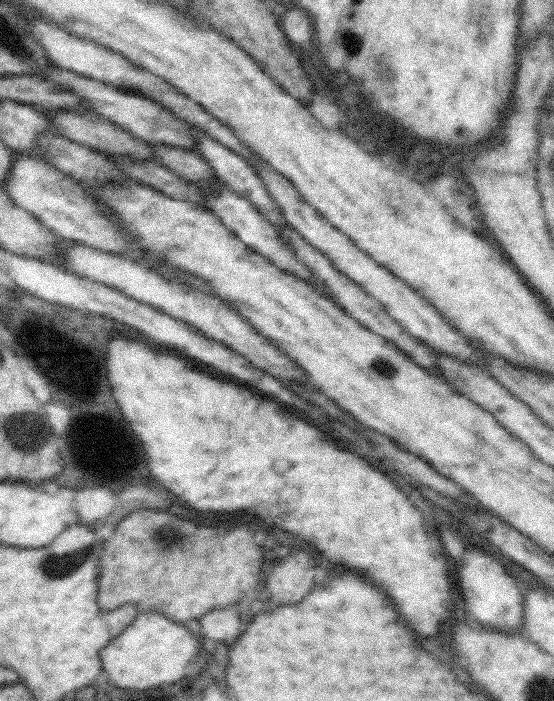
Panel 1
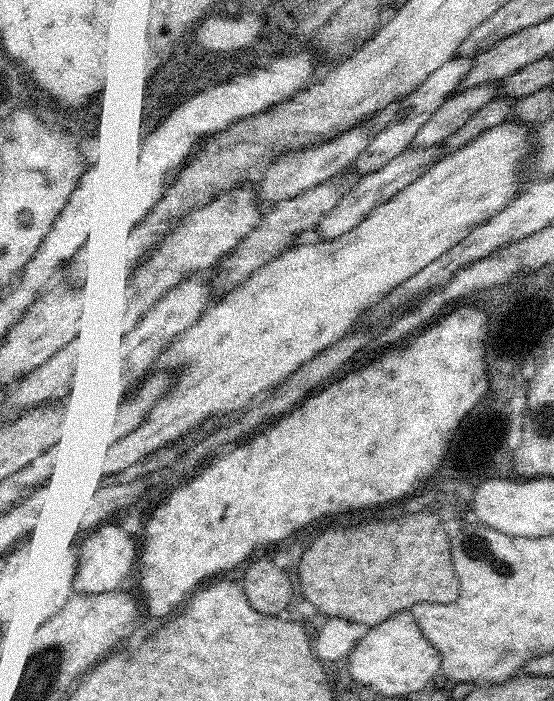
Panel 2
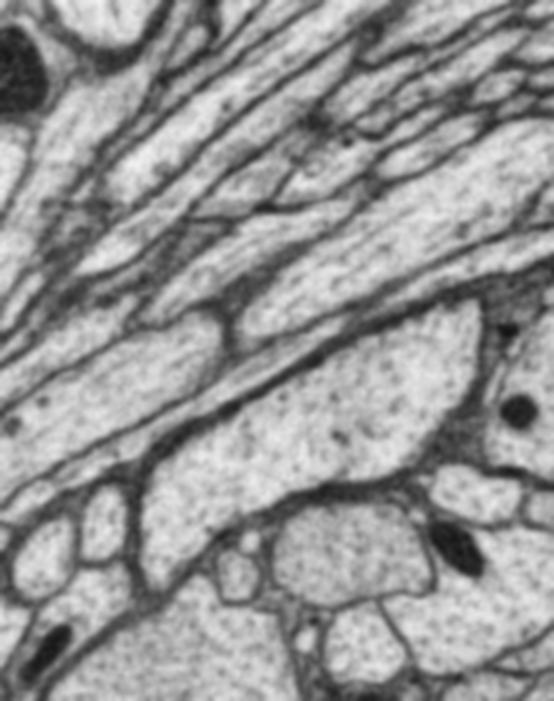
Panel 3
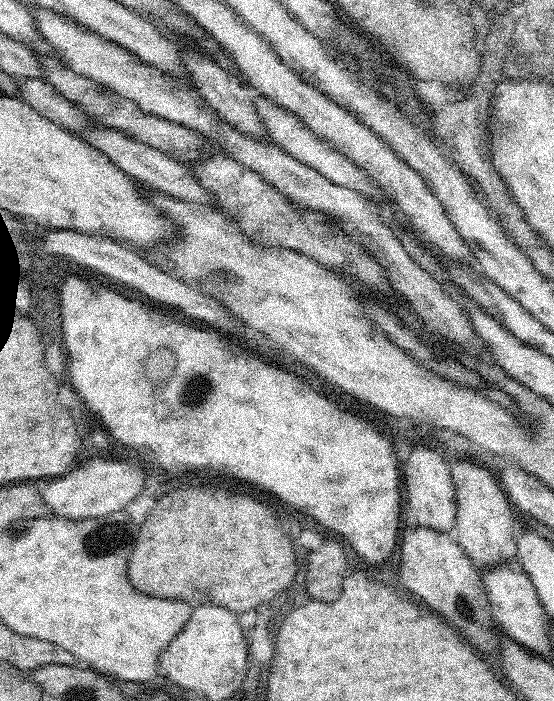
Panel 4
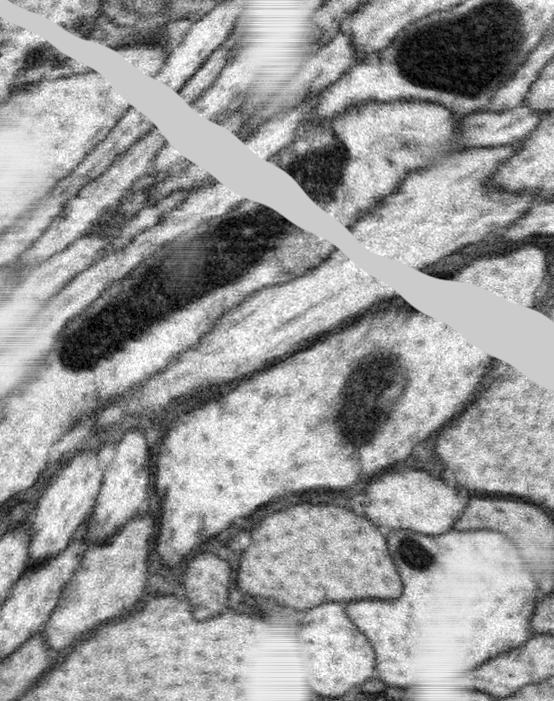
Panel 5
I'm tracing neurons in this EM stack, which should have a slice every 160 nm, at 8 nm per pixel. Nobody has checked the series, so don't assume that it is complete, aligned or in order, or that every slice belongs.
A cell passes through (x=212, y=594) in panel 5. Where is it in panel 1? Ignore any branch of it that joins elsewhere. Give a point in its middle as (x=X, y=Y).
(x=287, y=583)

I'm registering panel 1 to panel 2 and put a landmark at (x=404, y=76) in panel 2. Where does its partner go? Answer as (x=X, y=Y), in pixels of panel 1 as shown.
(x=189, y=74)

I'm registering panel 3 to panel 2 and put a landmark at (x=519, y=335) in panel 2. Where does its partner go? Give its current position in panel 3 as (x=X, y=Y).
(x=497, y=341)

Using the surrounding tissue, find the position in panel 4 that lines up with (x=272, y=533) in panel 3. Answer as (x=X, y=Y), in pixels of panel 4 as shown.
(x=281, y=537)

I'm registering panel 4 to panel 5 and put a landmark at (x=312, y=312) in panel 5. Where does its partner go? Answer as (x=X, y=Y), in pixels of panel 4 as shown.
(x=235, y=294)

